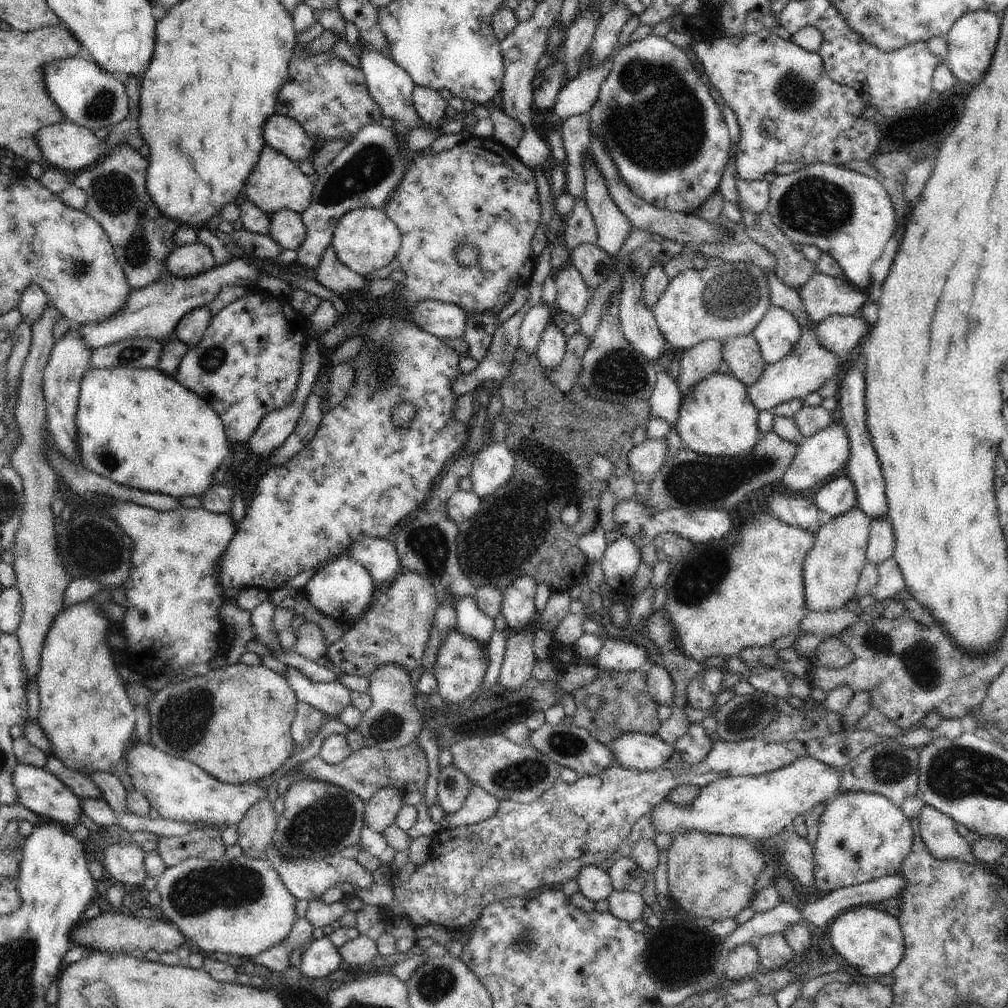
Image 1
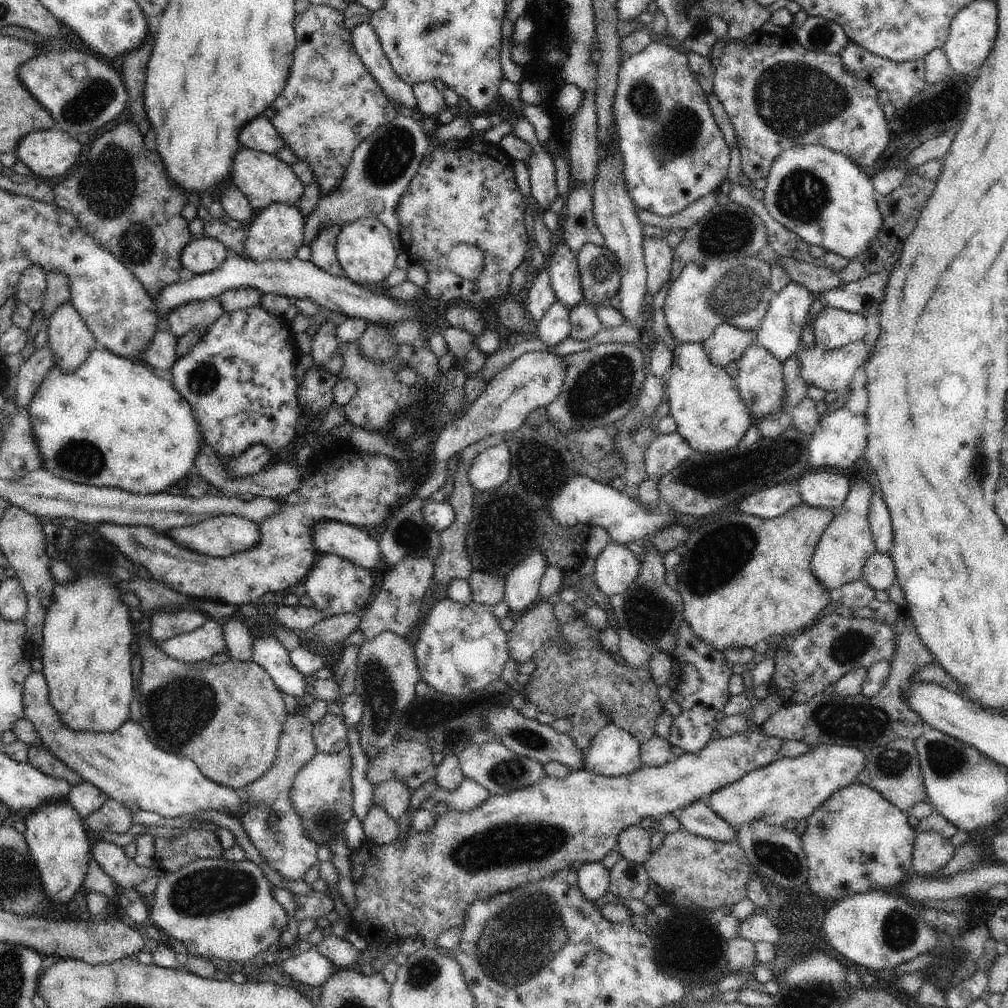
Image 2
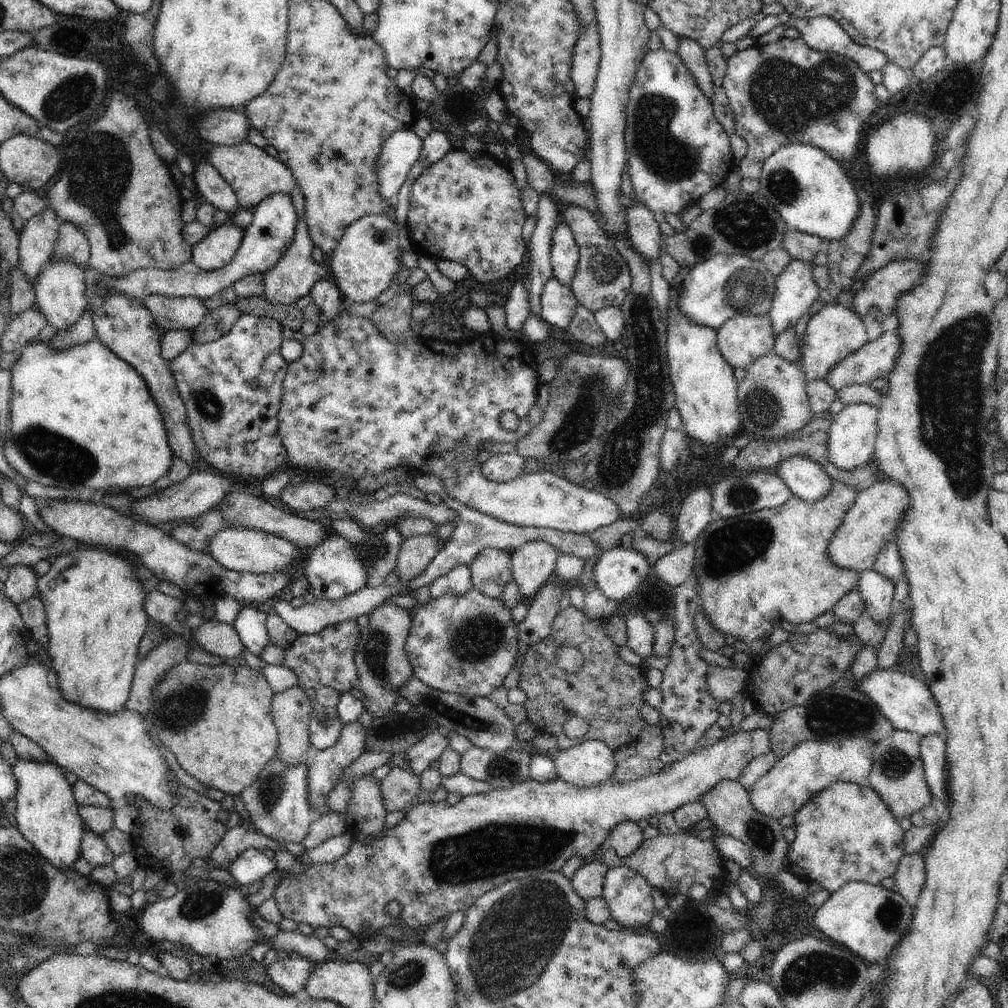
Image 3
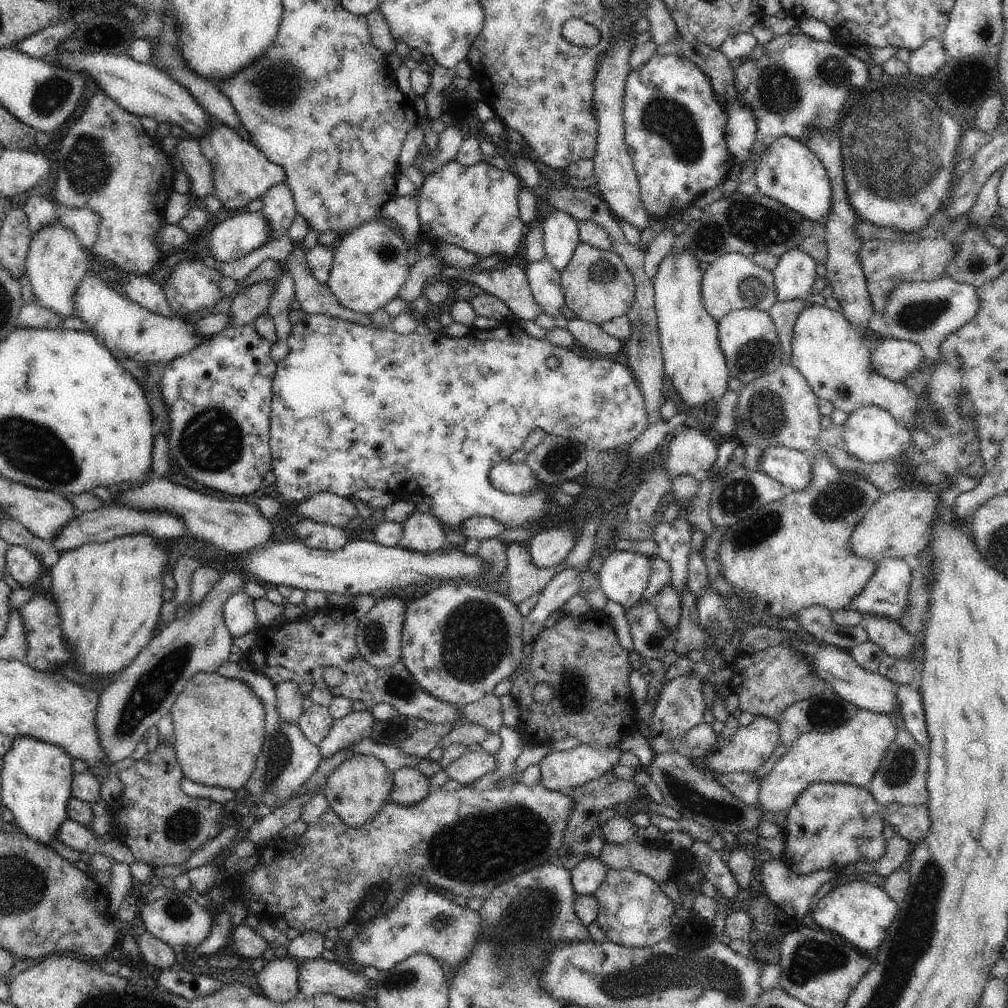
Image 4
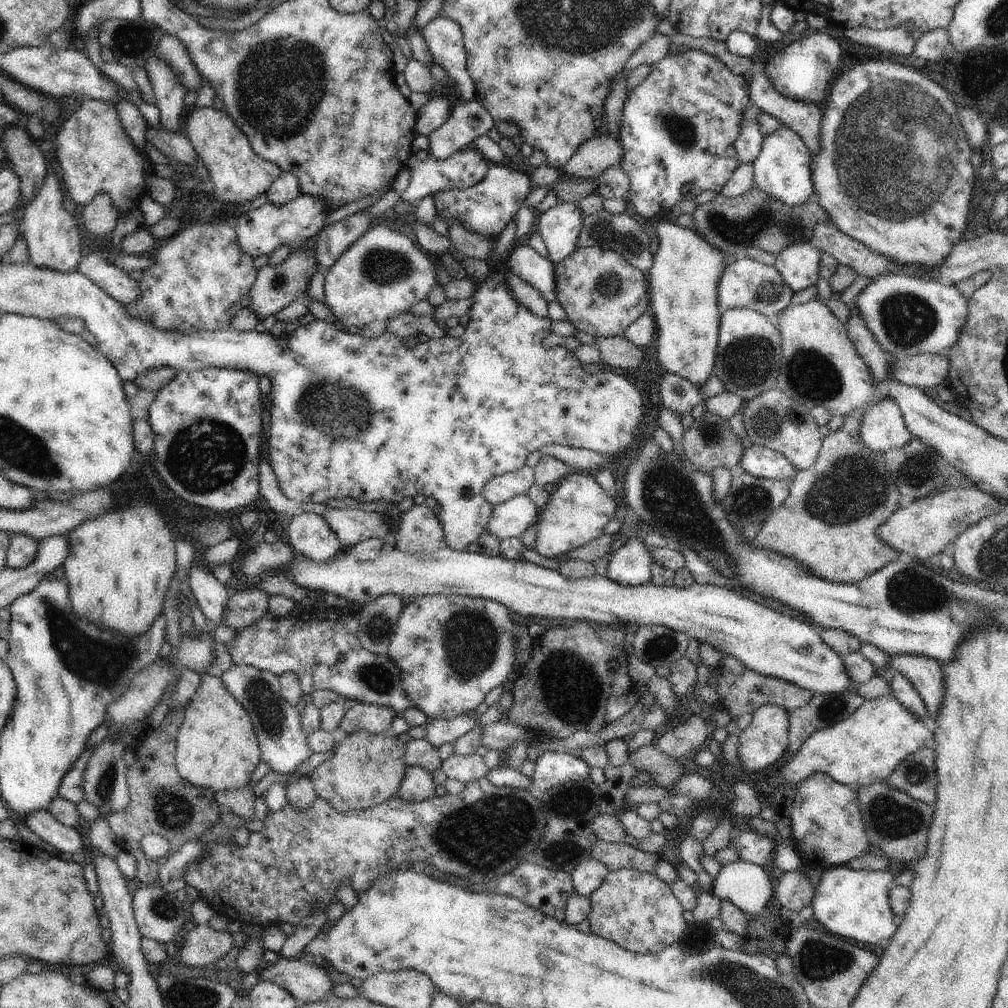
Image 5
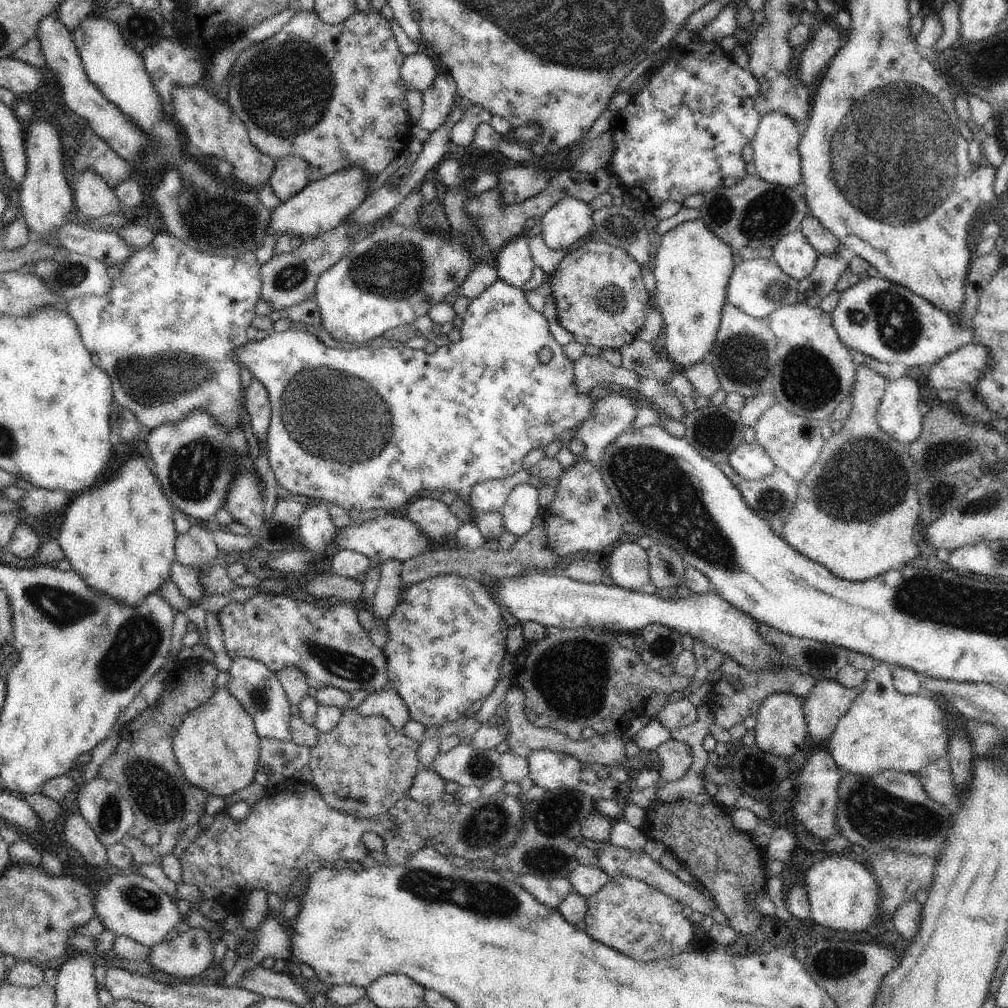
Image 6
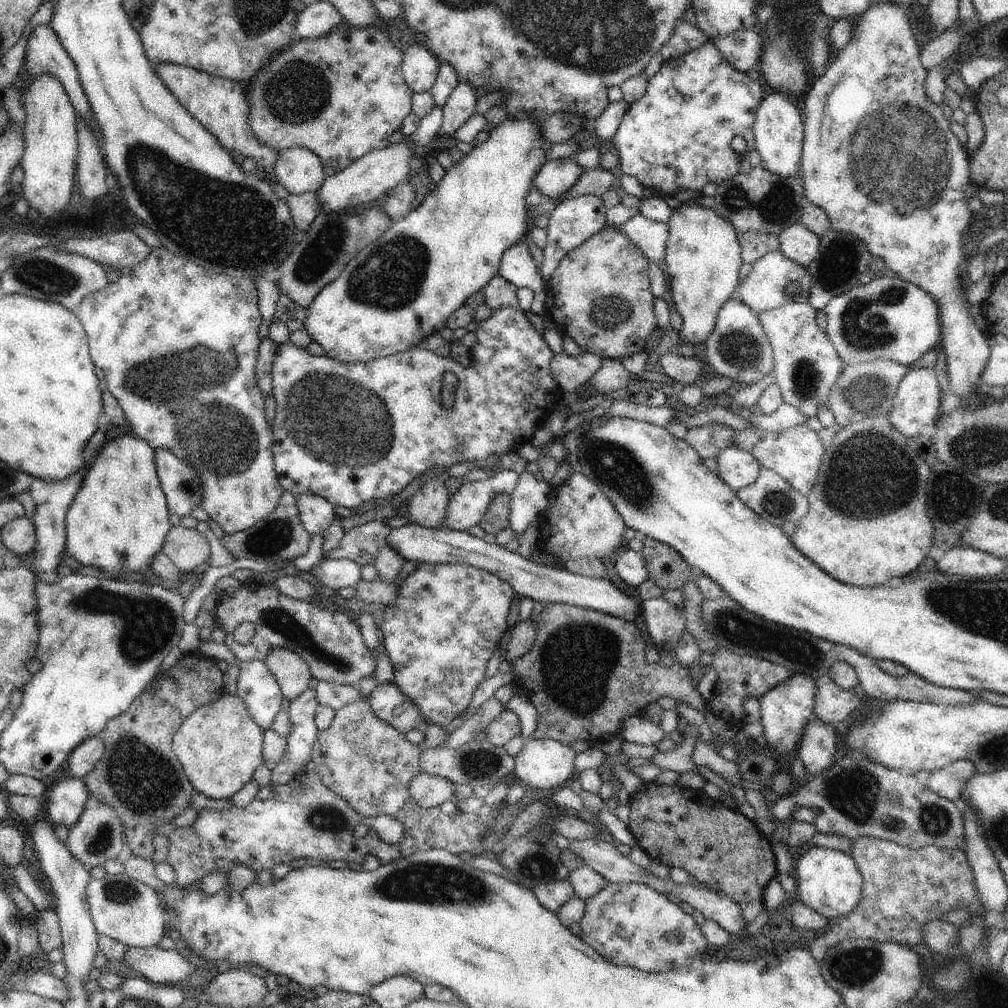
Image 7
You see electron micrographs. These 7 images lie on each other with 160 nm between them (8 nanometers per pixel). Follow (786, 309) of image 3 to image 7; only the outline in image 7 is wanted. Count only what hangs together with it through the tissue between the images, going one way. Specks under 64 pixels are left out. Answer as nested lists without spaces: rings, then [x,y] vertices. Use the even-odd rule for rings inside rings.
[[[794,223],[779,236],[780,251],[787,259],[807,267],[819,253],[821,238],[802,223]]]

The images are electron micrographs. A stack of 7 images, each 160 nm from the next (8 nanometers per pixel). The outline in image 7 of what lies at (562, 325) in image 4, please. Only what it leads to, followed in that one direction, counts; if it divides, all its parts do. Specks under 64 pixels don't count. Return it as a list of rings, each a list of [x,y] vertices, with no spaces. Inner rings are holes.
[[[518,241],[502,255],[498,275],[515,284],[517,288],[526,286],[534,291],[530,311],[537,315],[544,315],[550,298],[545,279],[538,274],[538,262],[537,256],[526,241]]]

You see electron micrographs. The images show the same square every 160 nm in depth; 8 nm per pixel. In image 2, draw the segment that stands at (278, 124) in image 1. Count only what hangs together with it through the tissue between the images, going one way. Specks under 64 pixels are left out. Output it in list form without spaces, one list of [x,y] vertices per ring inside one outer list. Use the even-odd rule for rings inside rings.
[[[256,116],[238,132],[238,142],[251,149],[276,154],[277,150],[285,145],[282,137],[271,124],[268,118]]]

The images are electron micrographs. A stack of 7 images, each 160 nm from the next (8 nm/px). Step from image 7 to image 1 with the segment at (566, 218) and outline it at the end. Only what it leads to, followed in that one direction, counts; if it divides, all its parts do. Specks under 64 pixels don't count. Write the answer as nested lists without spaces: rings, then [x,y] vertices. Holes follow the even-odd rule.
[[[571,263],[557,269],[551,275],[556,286],[556,304],[566,314],[578,318],[586,308],[591,293],[580,271]]]

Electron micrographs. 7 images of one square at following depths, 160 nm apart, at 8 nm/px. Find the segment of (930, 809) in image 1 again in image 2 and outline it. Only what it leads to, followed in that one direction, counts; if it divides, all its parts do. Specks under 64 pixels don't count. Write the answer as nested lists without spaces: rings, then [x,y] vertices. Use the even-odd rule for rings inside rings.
[[[933,832],[915,837],[911,856],[911,870],[921,875],[933,875],[944,868],[954,854],[954,846],[942,836]]]

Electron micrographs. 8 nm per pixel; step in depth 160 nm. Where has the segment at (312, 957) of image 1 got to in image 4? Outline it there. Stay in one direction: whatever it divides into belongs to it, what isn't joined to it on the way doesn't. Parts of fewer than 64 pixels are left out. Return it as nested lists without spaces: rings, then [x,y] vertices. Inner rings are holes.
[[[284,958],[266,962],[264,968],[257,974],[257,982],[262,988],[262,994],[274,1002],[289,1002],[301,995],[299,991],[298,970],[299,961]]]

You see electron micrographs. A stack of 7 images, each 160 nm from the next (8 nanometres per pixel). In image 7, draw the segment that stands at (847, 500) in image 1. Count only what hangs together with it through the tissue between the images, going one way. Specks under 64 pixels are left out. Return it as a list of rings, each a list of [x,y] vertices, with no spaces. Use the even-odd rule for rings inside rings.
[[[737,447],[723,448],[717,456],[716,474],[735,492],[752,484],[762,468],[754,454]]]

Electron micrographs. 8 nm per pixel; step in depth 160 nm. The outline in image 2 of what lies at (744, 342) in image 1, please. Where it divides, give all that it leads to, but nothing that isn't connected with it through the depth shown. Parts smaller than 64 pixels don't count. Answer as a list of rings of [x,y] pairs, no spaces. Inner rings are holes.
[[[756,343],[750,345],[739,358],[738,374],[734,383],[739,388],[740,396],[749,410],[752,422],[757,424],[762,419],[778,416],[787,412],[785,408],[785,380],[783,377],[783,363],[771,352]]]

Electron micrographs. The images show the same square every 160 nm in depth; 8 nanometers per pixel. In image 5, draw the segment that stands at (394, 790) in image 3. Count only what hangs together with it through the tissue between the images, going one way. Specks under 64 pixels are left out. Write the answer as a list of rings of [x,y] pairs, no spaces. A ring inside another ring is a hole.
[[[406,768],[404,780],[400,784],[400,791],[396,798],[408,803],[420,803],[435,796],[435,784],[432,780],[432,773],[424,768]]]

